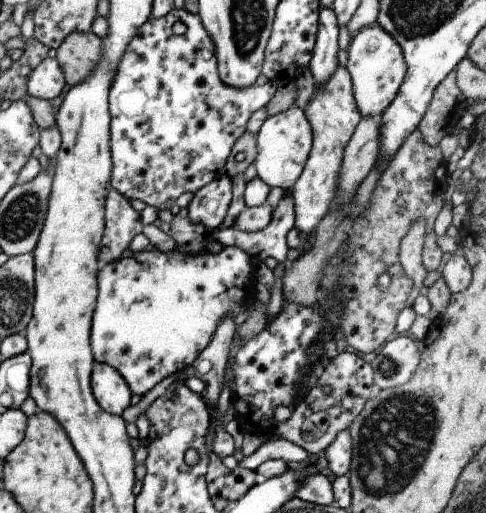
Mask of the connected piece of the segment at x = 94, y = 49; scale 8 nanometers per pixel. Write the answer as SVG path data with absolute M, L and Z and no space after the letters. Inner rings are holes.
M92 32L69 33L55 49L55 60L63 73L67 87L82 83L100 59L101 39Z

